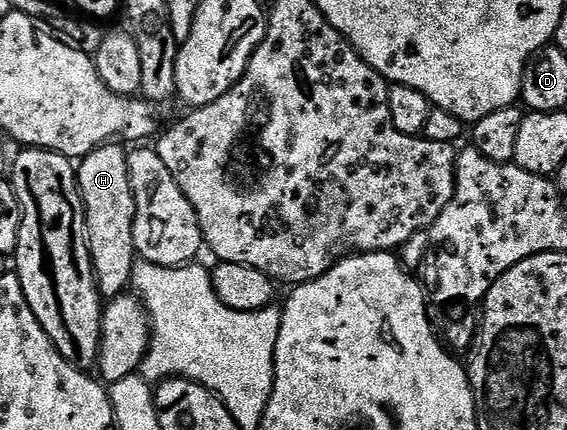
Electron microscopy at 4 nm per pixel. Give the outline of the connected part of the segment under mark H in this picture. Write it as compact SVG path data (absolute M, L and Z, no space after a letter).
M108 142L102 148L95 148L77 164L79 193L87 215L87 245L91 251L95 281L103 298L114 298L128 291L137 261L133 234L135 195L131 189L128 153L115 144L118 143Z

